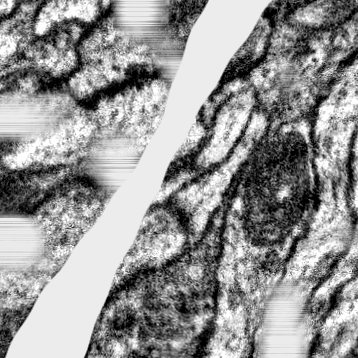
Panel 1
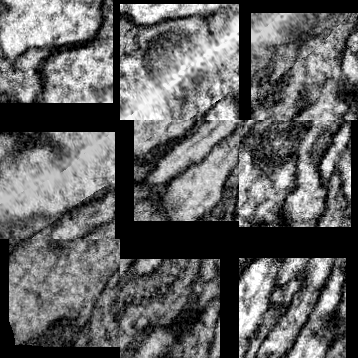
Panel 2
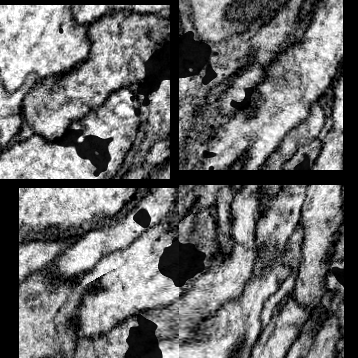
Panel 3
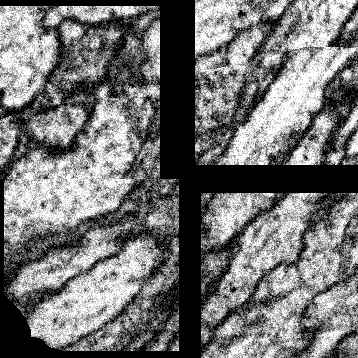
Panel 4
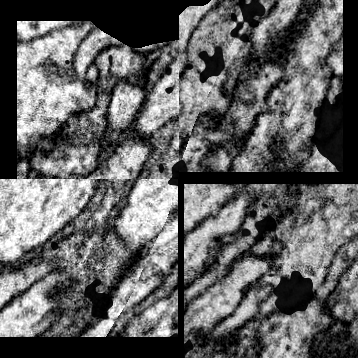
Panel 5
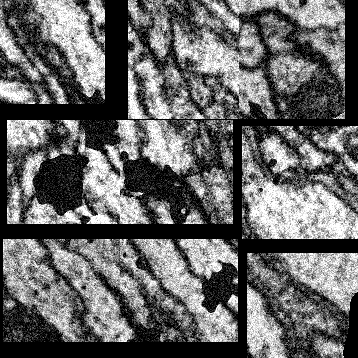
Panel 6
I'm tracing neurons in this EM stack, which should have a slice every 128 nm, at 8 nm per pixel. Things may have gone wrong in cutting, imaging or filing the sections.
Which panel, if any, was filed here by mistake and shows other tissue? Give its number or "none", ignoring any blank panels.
none

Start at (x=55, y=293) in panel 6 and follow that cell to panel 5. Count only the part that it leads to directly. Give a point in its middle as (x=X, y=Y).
(x=285, y=341)

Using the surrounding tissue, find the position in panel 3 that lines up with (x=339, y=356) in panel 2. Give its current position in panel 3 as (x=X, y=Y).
(x=324, y=338)

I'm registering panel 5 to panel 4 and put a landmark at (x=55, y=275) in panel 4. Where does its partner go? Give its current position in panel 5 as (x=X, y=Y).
(x=25, y=275)

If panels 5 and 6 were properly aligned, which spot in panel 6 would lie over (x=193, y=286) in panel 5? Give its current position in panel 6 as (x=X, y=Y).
(x=157, y=293)

